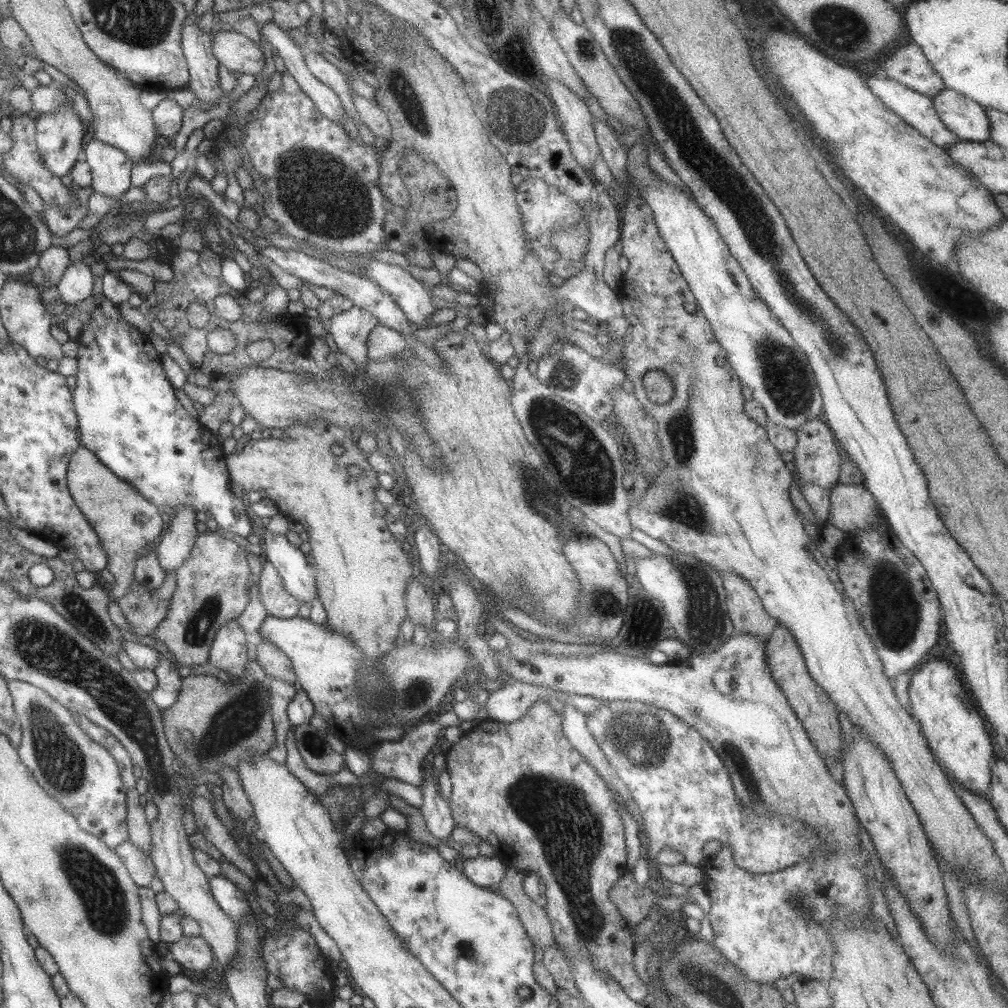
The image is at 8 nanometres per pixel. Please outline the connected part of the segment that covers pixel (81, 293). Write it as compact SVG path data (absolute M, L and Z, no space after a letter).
M82 261L80 263L70 262L70 266L56 284L62 300L68 306L68 310L74 310L78 302L93 296L94 277L95 275L90 271L90 267Z

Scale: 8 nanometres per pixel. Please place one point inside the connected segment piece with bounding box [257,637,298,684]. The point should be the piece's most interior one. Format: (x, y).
(274, 662)

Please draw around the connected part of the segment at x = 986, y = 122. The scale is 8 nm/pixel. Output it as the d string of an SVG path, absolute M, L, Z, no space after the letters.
M948 87L932 99L936 115L960 140L984 142L990 139L990 119L975 100Z

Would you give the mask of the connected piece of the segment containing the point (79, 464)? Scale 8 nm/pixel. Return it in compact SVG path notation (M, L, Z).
M83 446L78 448L70 458L67 482L72 499L80 508L82 515L86 517L86 521L96 531L96 535L100 537L100 543L102 543L104 552L108 557L107 568L115 578L114 586L109 588L110 596L113 601L119 602L122 597L130 593L130 589L135 583L137 554L141 551L141 548L145 548L145 546L152 544L156 538L162 536L165 530L166 524L162 521L162 516L160 516L161 510L144 499L138 489L134 489L128 482L112 473L108 467L98 460L94 453Z

